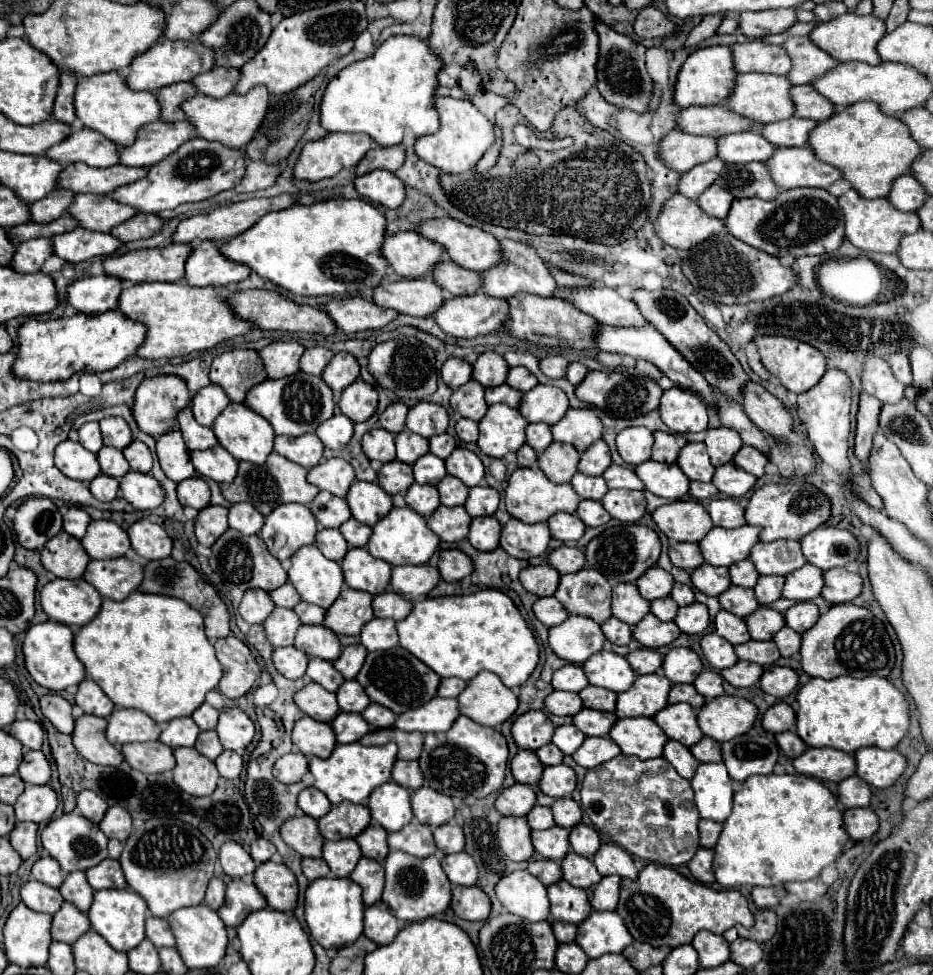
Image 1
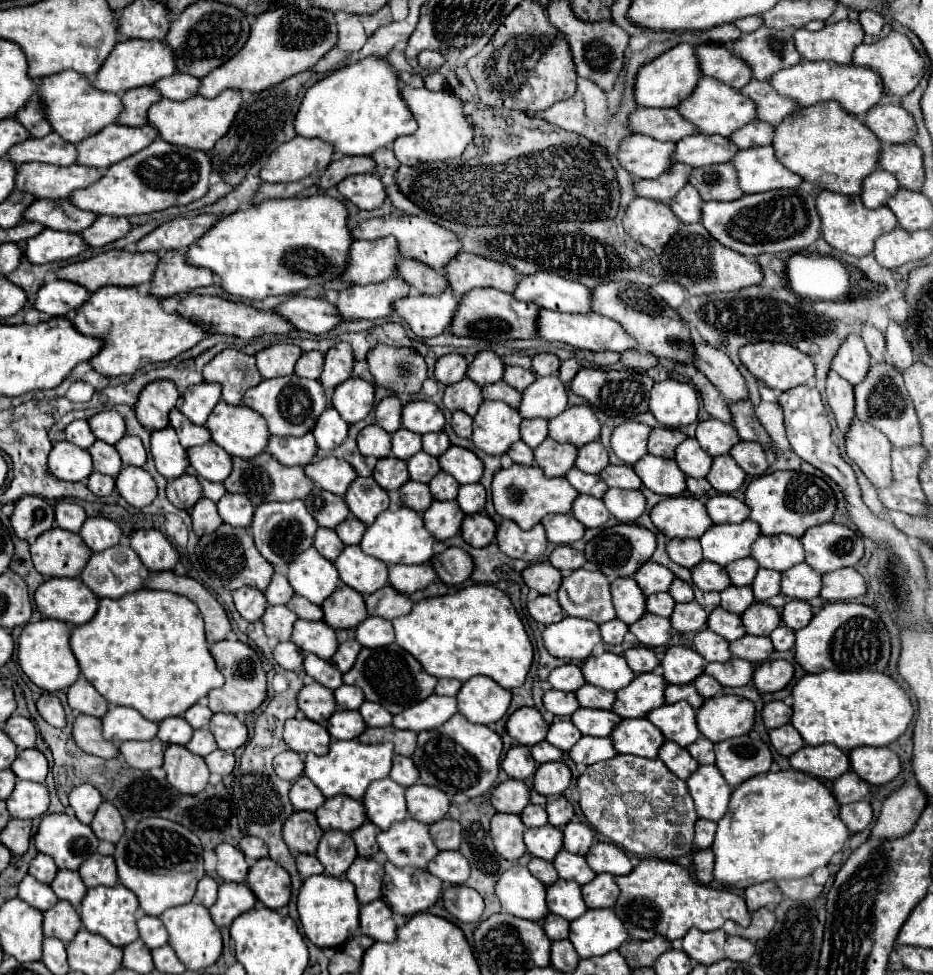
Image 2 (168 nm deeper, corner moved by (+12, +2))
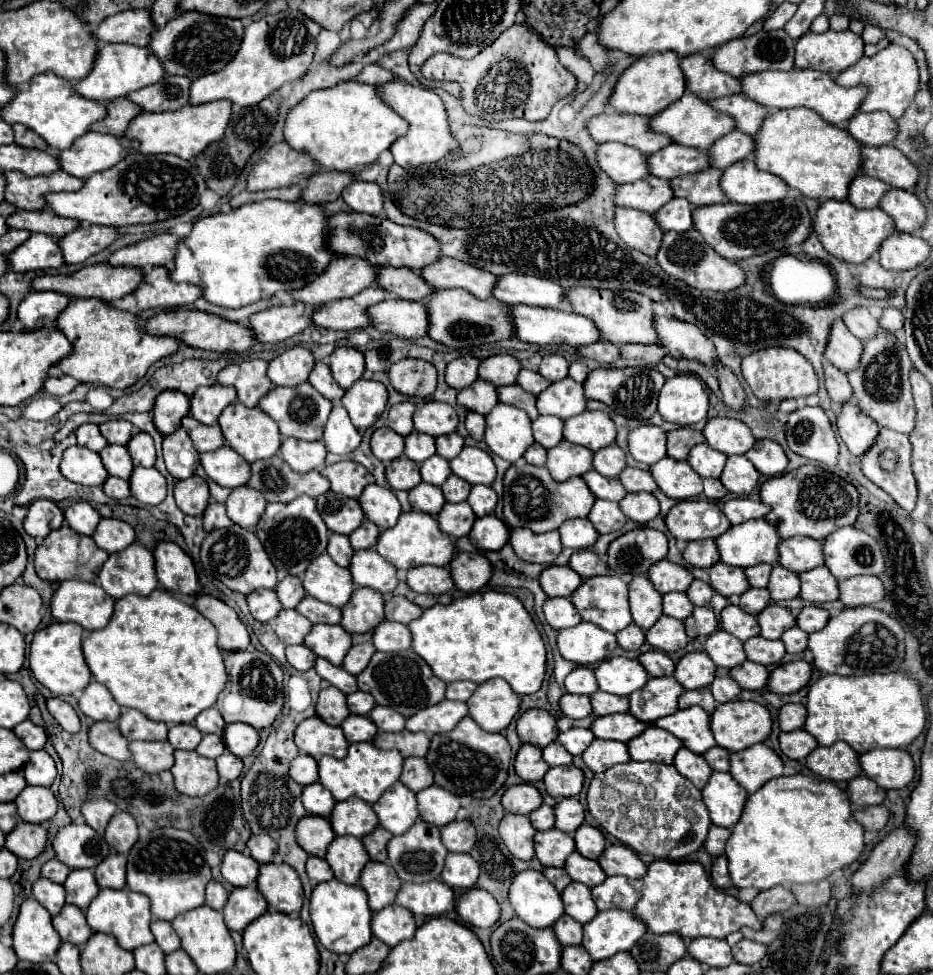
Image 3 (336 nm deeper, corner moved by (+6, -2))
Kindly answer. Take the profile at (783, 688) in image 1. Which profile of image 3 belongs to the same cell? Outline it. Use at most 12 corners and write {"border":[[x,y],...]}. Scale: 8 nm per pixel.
{"border":[[780,664],[768,680],[776,694],[792,694],[808,684],[812,664]]}

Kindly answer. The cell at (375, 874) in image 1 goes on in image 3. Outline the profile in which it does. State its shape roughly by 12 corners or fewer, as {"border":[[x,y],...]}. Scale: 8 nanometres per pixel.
{"border":[[368,862],[360,876],[370,910],[394,904],[402,886],[392,866]]}

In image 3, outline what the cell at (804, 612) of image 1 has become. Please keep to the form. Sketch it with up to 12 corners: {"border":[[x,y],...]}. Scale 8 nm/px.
{"border":[[806,606],[796,624],[804,632],[822,630],[830,612],[818,606]]}

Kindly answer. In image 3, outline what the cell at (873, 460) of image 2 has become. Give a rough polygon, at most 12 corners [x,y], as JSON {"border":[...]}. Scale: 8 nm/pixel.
{"border":[[850,398],[838,408],[840,438],[854,456],[872,446],[878,424]]}

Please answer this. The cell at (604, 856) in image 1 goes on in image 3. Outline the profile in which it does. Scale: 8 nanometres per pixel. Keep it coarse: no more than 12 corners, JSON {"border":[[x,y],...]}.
{"border":[[622,844],[608,846],[598,862],[608,876],[642,878],[646,864]]}

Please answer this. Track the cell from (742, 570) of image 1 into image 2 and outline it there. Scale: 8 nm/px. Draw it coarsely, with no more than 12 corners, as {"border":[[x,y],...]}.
{"border":[[740,558],[726,566],[734,586],[750,586],[758,564]]}

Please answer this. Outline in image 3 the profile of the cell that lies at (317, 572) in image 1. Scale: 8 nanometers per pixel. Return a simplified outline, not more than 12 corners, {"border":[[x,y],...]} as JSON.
{"border":[[320,554],[304,574],[310,596],[342,608],[354,592],[348,568]]}

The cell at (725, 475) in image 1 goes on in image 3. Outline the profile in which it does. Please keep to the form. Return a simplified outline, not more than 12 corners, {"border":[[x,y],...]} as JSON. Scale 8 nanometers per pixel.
{"border":[[728,456],[720,480],[744,496],[756,488],[760,472],[746,456]]}

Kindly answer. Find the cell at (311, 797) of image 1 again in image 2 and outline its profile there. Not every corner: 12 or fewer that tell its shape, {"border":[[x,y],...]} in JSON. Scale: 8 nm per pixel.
{"border":[[306,778],[290,788],[294,810],[316,812],[322,792]]}

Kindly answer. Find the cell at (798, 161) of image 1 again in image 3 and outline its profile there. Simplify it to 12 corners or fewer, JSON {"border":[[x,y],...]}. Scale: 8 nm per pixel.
{"border":[[752,158],[728,166],[720,188],[736,204],[776,202],[788,186],[756,170]]}

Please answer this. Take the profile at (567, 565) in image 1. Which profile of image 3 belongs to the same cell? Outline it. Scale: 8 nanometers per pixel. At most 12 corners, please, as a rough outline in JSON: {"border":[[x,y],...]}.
{"border":[[592,550],[572,554],[570,568],[582,578],[608,574]]}

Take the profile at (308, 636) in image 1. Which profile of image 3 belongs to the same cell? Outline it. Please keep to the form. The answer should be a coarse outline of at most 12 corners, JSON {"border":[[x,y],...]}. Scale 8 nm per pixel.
{"border":[[338,624],[312,626],[304,644],[336,666],[352,646]]}

